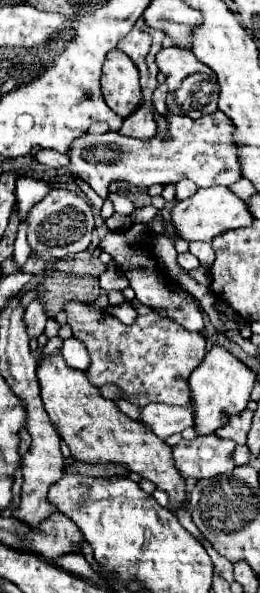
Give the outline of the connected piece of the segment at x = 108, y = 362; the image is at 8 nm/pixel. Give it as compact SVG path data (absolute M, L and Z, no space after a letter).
M67 303L65 311L73 337L81 339L91 355L87 377L95 387L115 383L125 393L125 399L139 407L155 401L167 405L191 405L187 379L207 353L207 339L203 333L187 331L177 321L155 313L137 315L135 323L123 325L117 317L105 311L89 311L83 303Z

